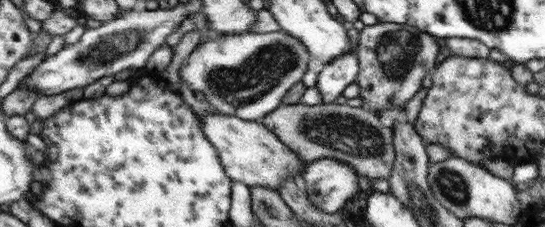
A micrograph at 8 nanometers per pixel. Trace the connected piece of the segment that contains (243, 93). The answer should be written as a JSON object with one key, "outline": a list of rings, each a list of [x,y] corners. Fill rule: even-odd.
{"outline":[[[281,30],[269,33],[245,31],[239,34],[221,34],[197,44],[189,54],[187,65],[180,69],[180,78],[202,102],[209,103],[215,113],[257,122],[283,105],[283,97],[293,85],[301,82],[307,72],[310,58],[308,49],[301,41]]]}

